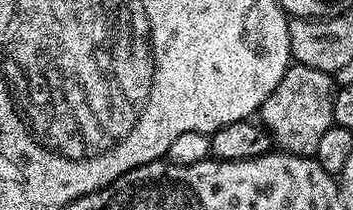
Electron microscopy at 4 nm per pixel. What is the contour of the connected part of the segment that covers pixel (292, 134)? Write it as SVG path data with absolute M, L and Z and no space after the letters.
M290 64L279 87L261 104L259 110L260 124L268 129L274 142L284 152L294 153L300 157L313 157L319 151L323 134L333 126L335 111L334 78L312 67Z

